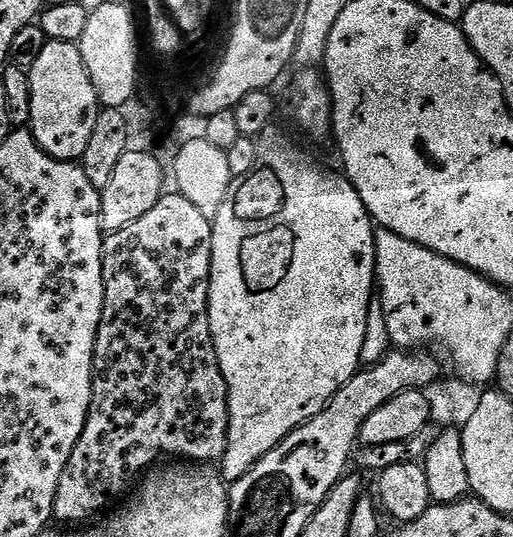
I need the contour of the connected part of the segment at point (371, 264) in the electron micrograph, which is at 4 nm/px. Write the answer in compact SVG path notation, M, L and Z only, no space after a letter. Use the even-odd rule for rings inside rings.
M271 143L259 153L255 170L238 180L237 186L221 205L211 224L213 257L211 258L211 292L209 293L209 325L213 333L213 345L219 358L221 371L227 386L227 434L221 451L221 474L228 484L237 482L249 469L265 457L289 433L302 423L307 423L321 413L342 387L361 370L364 362L363 346L371 301L377 291L375 278L375 232L376 224L365 209L357 189L338 170L326 171L311 155L306 155L291 143Z

